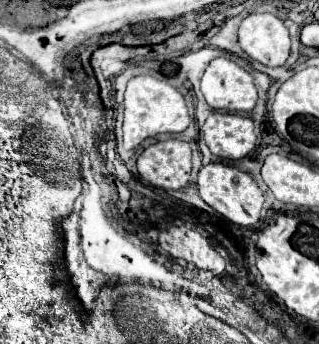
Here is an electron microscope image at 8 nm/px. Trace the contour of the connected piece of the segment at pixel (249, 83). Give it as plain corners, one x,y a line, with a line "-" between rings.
218,57
206,67
202,95
212,109
230,113
250,111
258,99
252,75
226,57

